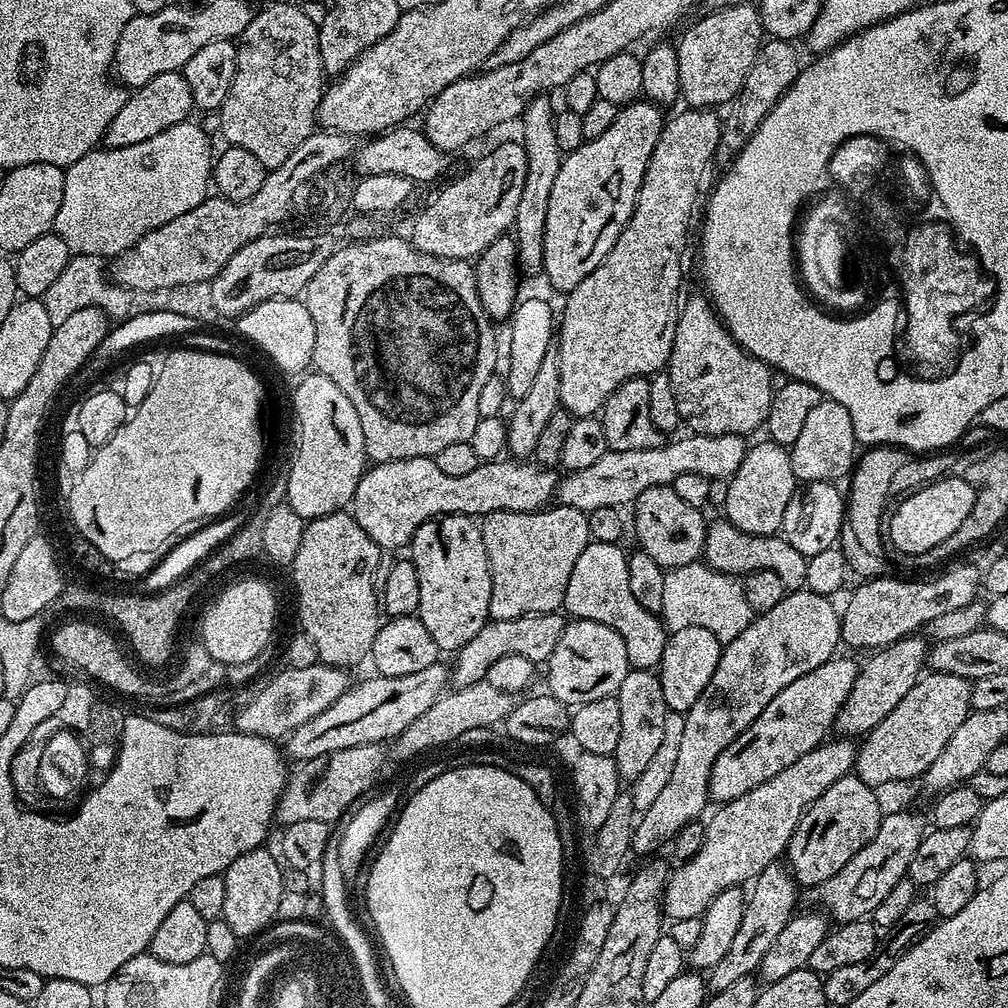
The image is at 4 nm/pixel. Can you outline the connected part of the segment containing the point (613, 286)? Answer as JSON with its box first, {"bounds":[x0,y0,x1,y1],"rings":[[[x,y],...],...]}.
{"bounds":[555,107,722,418],"rings":[[[685,107],[683,111],[678,113],[673,120],[671,117],[665,123],[660,140],[654,146],[654,154],[650,154],[650,162],[646,168],[642,186],[638,190],[636,209],[633,210],[632,217],[626,222],[622,234],[618,234],[618,242],[614,242],[610,254],[606,254],[606,258],[602,258],[600,265],[590,274],[586,274],[586,278],[582,278],[582,282],[578,282],[578,286],[574,286],[572,292],[567,293],[565,300],[568,301],[564,304],[564,317],[560,316],[558,320],[558,347],[555,351],[560,359],[560,369],[558,370],[559,407],[573,418],[596,416],[604,407],[606,398],[610,398],[610,394],[614,394],[614,390],[618,390],[618,386],[622,386],[622,382],[635,376],[651,377],[661,371],[667,365],[668,359],[672,357],[674,330],[682,307],[682,296],[679,296],[679,292],[680,283],[684,280],[684,251],[688,248],[688,231],[692,228],[692,215],[696,212],[696,199],[700,196],[700,179],[703,178],[704,171],[707,170],[708,163],[712,160],[712,155],[720,148],[720,129],[722,127],[721,117],[719,115],[716,117],[715,111],[690,107]]]}

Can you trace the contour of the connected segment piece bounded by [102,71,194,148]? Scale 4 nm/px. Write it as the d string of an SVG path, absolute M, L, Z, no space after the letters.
M183 71L158 74L129 95L128 101L106 130L103 147L121 148L146 142L146 138L154 138L162 134L162 130L170 130L170 126L185 123L191 117L188 116L191 112L194 112L192 88L186 82Z

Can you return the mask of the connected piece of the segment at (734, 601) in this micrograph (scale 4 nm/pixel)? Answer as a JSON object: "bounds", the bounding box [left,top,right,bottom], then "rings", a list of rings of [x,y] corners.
{"bounds":[662,562,754,645],"rings":[[[703,562],[669,568],[664,573],[662,624],[666,629],[678,631],[690,626],[700,626],[717,636],[721,645],[730,643],[754,618],[750,605],[746,602],[741,581],[709,568]]]}

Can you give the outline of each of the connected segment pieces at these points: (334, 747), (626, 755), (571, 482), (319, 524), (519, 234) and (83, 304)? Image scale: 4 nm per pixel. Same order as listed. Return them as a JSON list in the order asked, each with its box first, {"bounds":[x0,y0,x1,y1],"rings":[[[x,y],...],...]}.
[{"bounds":[287,662,450,762],"rings":[[[437,662],[426,666],[426,670],[418,670],[418,674],[372,674],[369,680],[361,684],[353,683],[342,694],[342,698],[334,702],[334,706],[310,718],[310,722],[302,722],[302,726],[298,726],[298,730],[287,737],[287,755],[292,755],[296,762],[303,762],[354,746],[395,741],[402,730],[406,730],[410,722],[422,718],[422,714],[426,714],[426,710],[430,710],[430,706],[434,706],[434,702],[445,691],[450,672],[442,664]]]},{"bounds":[614,668,670,781],"rings":[[[632,668],[622,686],[615,694],[618,710],[622,710],[622,735],[614,753],[616,770],[621,781],[636,780],[652,764],[652,759],[664,744],[664,723],[670,717],[666,698],[663,697],[662,682],[655,671]]]},{"bounds":[555,434,750,514],"rings":[[[722,434],[721,436],[687,435],[681,440],[672,441],[671,439],[663,447],[654,450],[622,450],[621,452],[609,450],[606,454],[602,454],[602,458],[598,458],[598,462],[586,466],[586,470],[568,472],[565,475],[565,480],[563,477],[557,483],[555,503],[557,505],[565,504],[574,510],[582,510],[589,514],[603,507],[619,509],[623,506],[622,504],[631,505],[638,498],[638,494],[642,494],[642,490],[663,484],[671,485],[672,480],[678,478],[678,474],[702,474],[707,476],[709,480],[731,478],[738,470],[738,466],[742,466],[742,460],[746,458],[750,447],[749,441],[745,437],[734,434]]]},{"bounds":[290,511,382,670],"rings":[[[347,511],[331,512],[305,523],[302,542],[298,546],[298,554],[294,554],[290,571],[292,588],[296,591],[296,612],[300,615],[299,631],[308,636],[310,642],[314,642],[319,663],[352,670],[355,664],[360,664],[363,660],[365,663],[371,657],[374,638],[382,623],[382,608],[378,603],[381,555],[382,549]]]},{"bounds":[514,94,562,273],"rings":[[[546,94],[536,96],[527,105],[520,119],[520,126],[522,126],[520,140],[527,152],[527,176],[526,182],[523,183],[521,201],[518,202],[514,239],[516,241],[517,261],[525,273],[527,273],[526,271],[539,273],[543,269],[547,207],[562,159],[562,153],[554,133],[555,111],[549,99],[551,97]]]},{"bounds":[40,254,133,327],"rings":[[[74,254],[68,261],[66,270],[58,276],[57,281],[46,290],[40,299],[46,306],[52,327],[62,325],[77,310],[98,308],[112,320],[121,320],[131,315],[133,311],[131,289],[121,286],[109,276],[105,257],[98,255]]]}]

